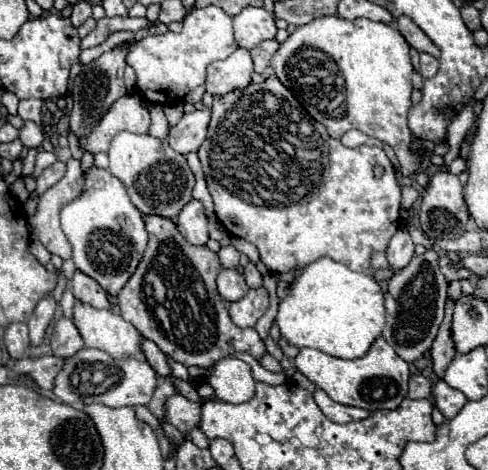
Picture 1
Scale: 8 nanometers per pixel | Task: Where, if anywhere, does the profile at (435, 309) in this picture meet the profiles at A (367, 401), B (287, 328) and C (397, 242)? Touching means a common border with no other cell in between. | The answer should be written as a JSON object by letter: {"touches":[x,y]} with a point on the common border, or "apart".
{"A":{"touches":[395,350]},"B":{"touches":[385,314]},"C":{"touches":[406,265]}}

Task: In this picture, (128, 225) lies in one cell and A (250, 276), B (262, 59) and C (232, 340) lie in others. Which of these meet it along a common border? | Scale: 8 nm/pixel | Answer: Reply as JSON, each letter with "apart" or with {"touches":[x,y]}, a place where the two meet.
{"A":"apart","B":"apart","C":{"touches":[141,256]}}

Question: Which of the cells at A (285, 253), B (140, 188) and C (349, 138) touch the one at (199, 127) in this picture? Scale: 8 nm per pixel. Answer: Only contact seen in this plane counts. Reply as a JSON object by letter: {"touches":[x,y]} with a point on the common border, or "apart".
{"A":{"touches":[207,131]},"B":{"touches":[173,149]},"C":"apart"}

